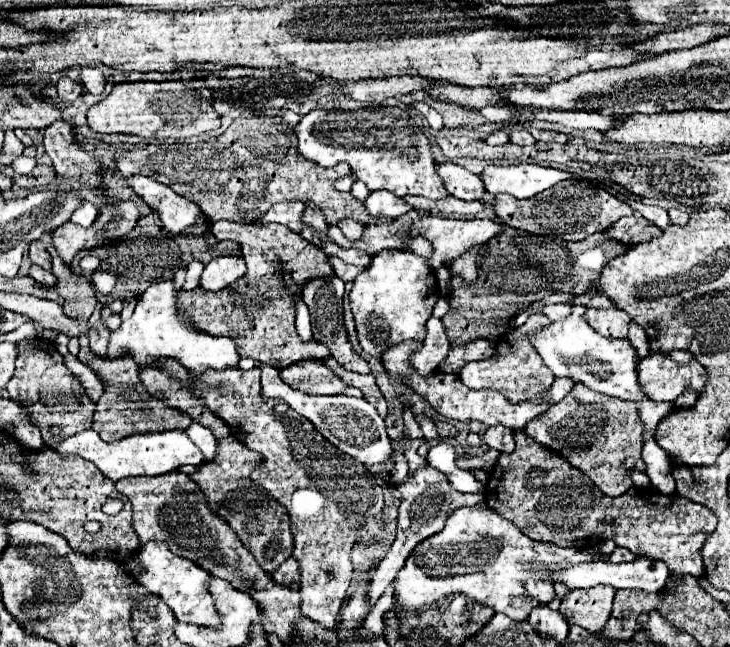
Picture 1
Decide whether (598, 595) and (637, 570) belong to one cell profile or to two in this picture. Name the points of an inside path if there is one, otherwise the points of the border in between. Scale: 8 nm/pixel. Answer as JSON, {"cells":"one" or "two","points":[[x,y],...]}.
{"cells":"two","points":[[570,590],[579,588],[590,588],[593,586],[598,586],[599,584],[613,586],[613,588],[616,588],[616,590]]}

